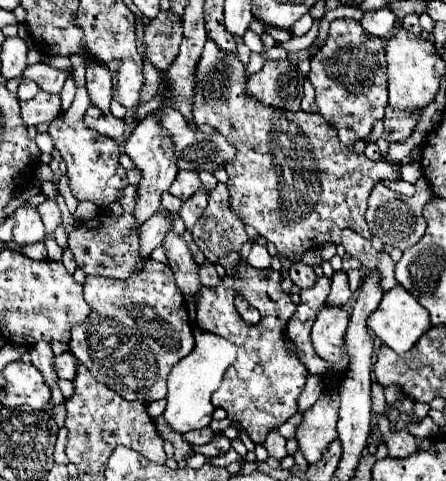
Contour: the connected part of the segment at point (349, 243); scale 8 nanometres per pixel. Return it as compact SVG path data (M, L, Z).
M345 229L345 231L343 231L341 245L345 247L345 251L347 251L351 257L359 259L359 263L361 263L363 267L367 267L369 271L371 271L371 267L375 269L375 267L379 265L379 257L377 257L375 247L371 245L371 239L365 239L365 237L357 235L355 231Z

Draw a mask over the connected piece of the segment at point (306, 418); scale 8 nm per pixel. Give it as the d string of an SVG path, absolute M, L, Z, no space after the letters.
M323 393L323 395L319 397L319 401L317 401L311 409L307 409L307 411L303 413L303 421L299 423L299 427L297 427L297 431L295 431L295 441L297 441L299 451L303 453L303 457L307 459L309 465L311 465L311 463L317 463L317 461L321 459L325 447L327 447L331 441L337 439L337 407L339 407L339 403L337 403L337 393L335 393L335 395Z

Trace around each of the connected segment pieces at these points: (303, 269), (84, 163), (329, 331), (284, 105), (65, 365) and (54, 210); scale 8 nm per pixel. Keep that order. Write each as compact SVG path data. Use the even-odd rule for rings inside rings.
M293 263L291 269L289 269L289 279L301 287L301 289L307 289L307 287L313 287L313 283L317 281L317 275L313 271L313 267L305 265L305 263Z
M77 87L77 95L75 101L71 105L69 111L63 111L53 125L49 125L47 133L53 139L55 149L59 151L63 163L67 165L67 177L69 177L69 189L71 193L79 199L79 201L93 201L99 207L105 207L113 201L117 201L119 193L127 187L127 177L125 177L125 169L119 163L119 145L117 141L99 135L97 131L91 131L85 127L83 123L83 115L87 111L87 107L91 105L91 99L87 95L85 87Z
M321 307L317 319L315 319L315 325L313 325L313 331L311 331L311 341L313 341L313 347L317 351L317 355L321 359L325 359L327 363L331 363L331 367L327 369L329 377L323 381L325 389L323 391L329 391L333 387L339 385L339 379L345 379L347 371L349 371L349 353L345 351L345 331L347 331L347 325L349 325L349 313L347 309L343 307Z
M287 59L267 61L259 73L249 75L245 93L267 107L299 111L303 97L303 79L305 77L301 71Z
M69 351L55 357L55 371L61 379L73 379L75 377L75 357L69 355Z
M49 199L49 201L41 203L37 209L39 209L41 219L43 219L45 227L47 227L47 233L53 233L61 225L61 211L59 211L57 203L53 199Z

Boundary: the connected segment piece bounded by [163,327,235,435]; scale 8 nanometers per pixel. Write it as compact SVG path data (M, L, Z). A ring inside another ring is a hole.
M195 327L195 349L183 357L169 373L169 393L167 393L167 407L165 407L165 421L167 425L177 433L189 433L193 429L203 429L211 423L213 405L211 405L211 393L215 393L221 385L225 369L235 361L235 347L213 333L205 333L199 327Z

